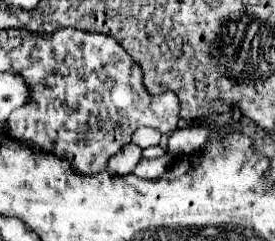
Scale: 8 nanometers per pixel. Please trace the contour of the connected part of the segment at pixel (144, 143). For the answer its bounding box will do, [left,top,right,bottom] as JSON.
[133,127,161,149]

